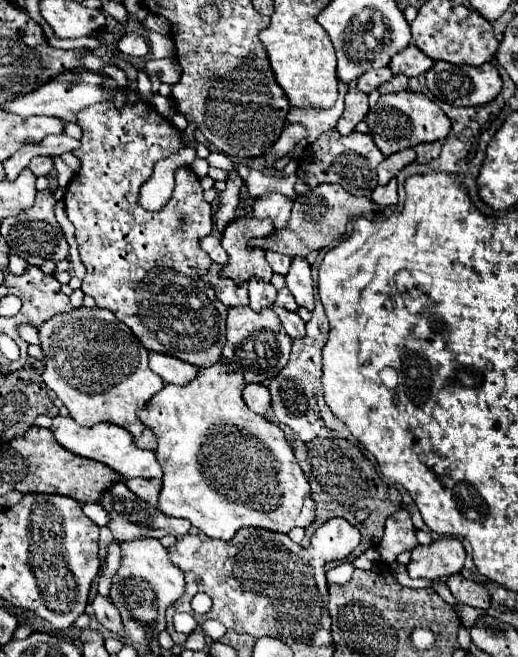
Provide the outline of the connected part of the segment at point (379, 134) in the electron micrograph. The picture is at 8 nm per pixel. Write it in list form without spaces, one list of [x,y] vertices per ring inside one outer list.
[[[409,90],[399,92],[399,94],[381,96],[377,106],[369,110],[365,122],[371,130],[371,138],[375,140],[377,148],[385,156],[391,156],[405,148],[413,148],[423,142],[445,140],[451,130],[449,118],[443,114],[443,110],[435,102],[431,102],[425,94],[417,94],[417,92],[409,92]]]

